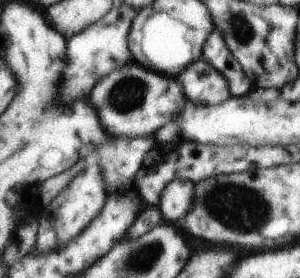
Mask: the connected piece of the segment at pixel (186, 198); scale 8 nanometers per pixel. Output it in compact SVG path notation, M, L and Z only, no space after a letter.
M174 179L172 182L168 183L166 188L162 192L160 198L159 207L163 210L163 218L170 223L179 224L180 221L184 221L188 216L188 213L193 208L195 199L196 183L184 180L184 179Z

